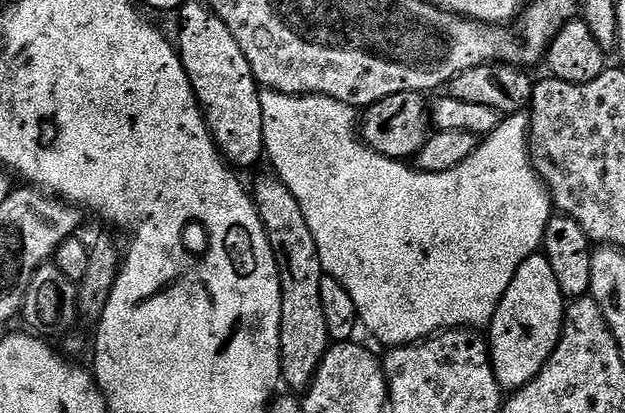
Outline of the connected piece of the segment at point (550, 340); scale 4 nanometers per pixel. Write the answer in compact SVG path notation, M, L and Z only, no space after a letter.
M542 253L529 256L521 269L513 273L513 281L509 281L509 289L505 289L505 297L501 297L501 305L497 305L497 313L489 324L491 364L504 392L520 391L541 373L563 332L564 310L561 285L557 285L547 256Z

